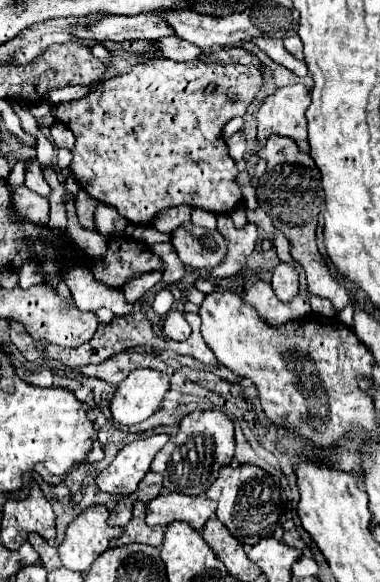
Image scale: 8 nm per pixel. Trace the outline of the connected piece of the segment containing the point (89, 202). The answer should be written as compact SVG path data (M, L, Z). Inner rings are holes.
M79 190L79 194L75 196L75 208L77 208L77 216L79 216L79 222L81 222L83 228L95 230L95 226L93 226L95 206L97 206L97 200L91 198L85 190Z

